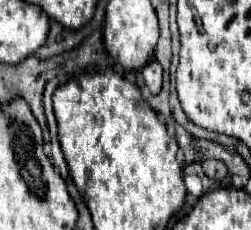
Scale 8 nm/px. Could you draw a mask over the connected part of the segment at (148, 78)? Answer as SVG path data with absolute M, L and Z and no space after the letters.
M149 60L149 64L141 70L145 84L149 88L151 94L159 94L161 90L161 80L163 80L163 72L161 72L161 64L157 60Z

